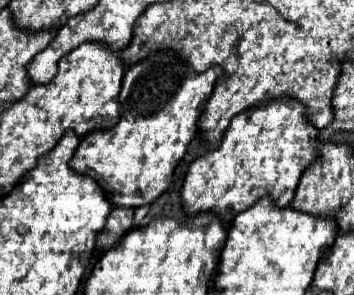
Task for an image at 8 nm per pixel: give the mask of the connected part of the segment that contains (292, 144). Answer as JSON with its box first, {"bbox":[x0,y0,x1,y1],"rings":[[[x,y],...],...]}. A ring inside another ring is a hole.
{"bbox":[182,96,318,224],"rings":[[[290,96],[236,114],[220,144],[190,164],[182,186],[184,210],[190,214],[214,210],[232,224],[230,214],[250,208],[262,196],[270,196],[278,206],[288,206],[302,172],[316,158],[316,136],[318,128],[308,120],[306,106]]]}

